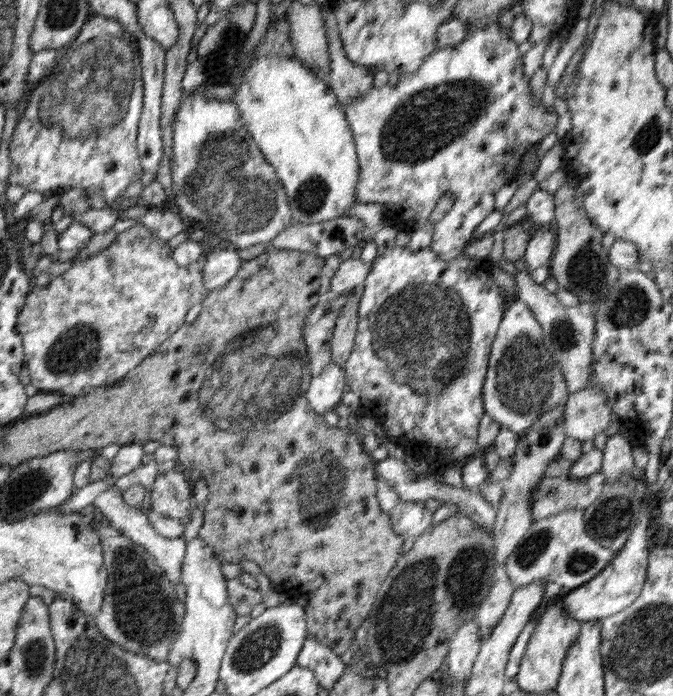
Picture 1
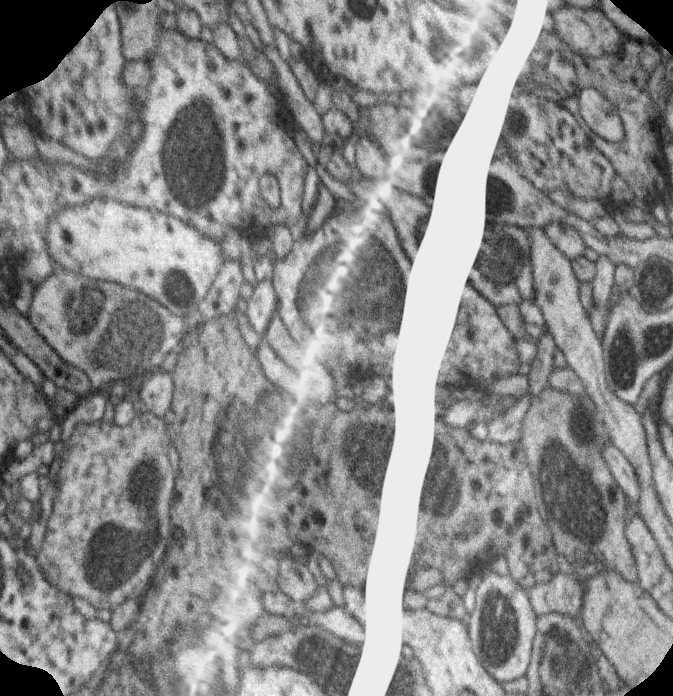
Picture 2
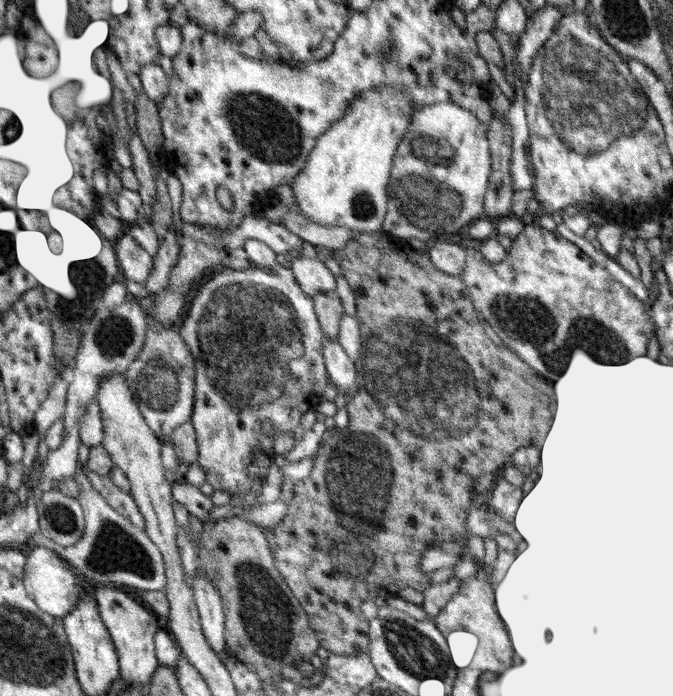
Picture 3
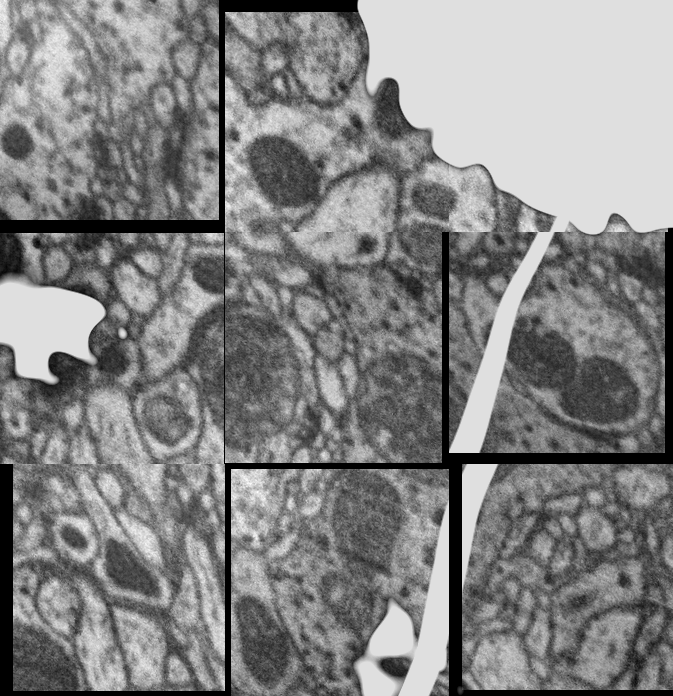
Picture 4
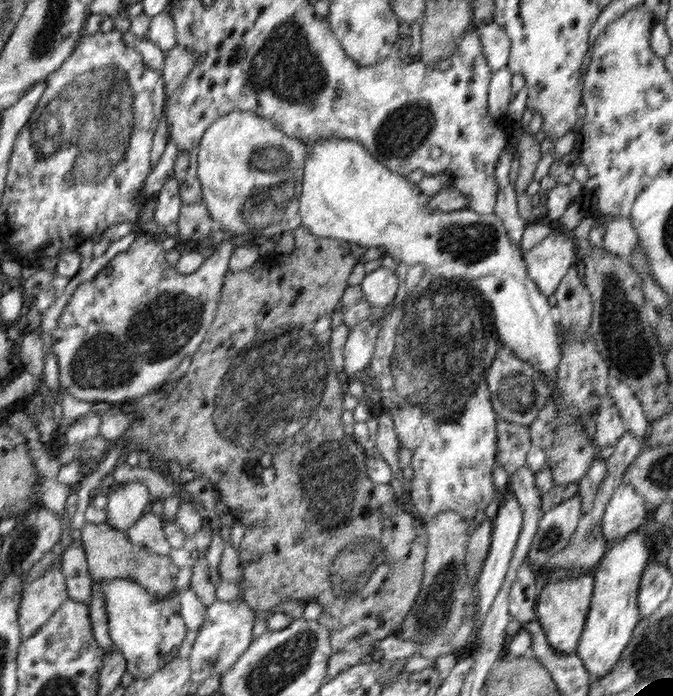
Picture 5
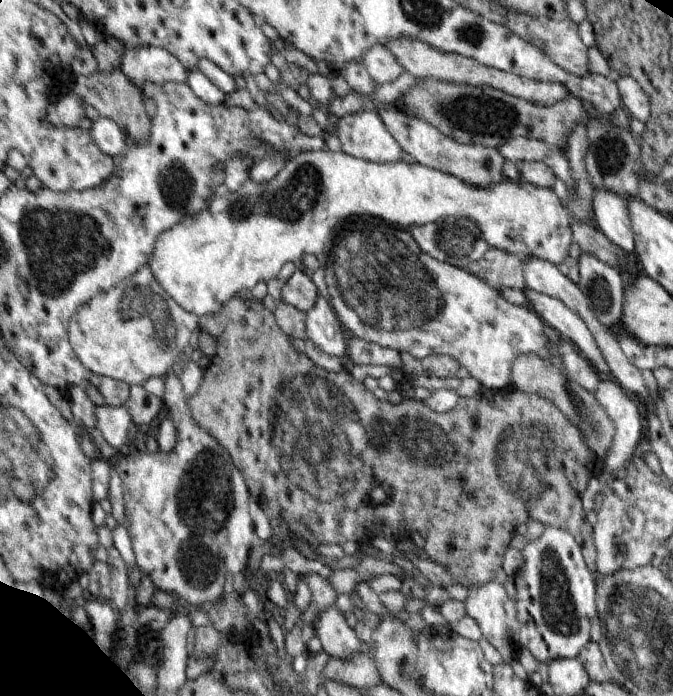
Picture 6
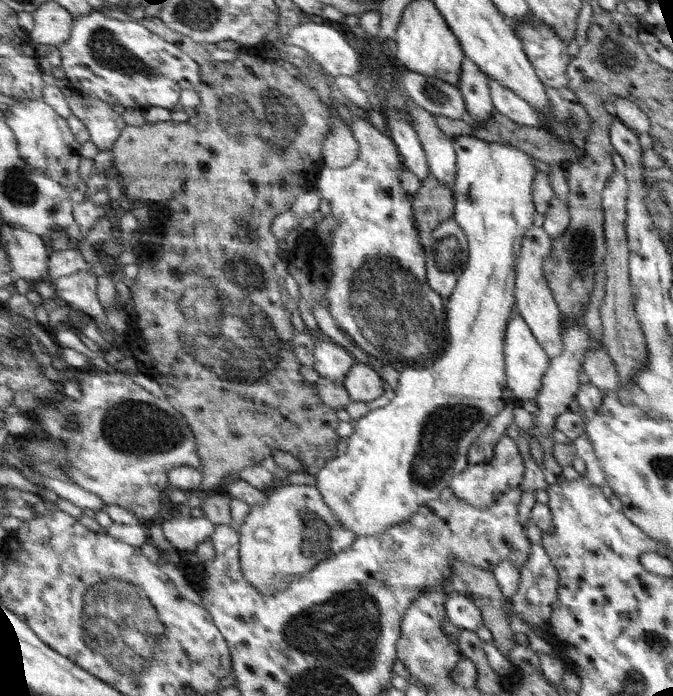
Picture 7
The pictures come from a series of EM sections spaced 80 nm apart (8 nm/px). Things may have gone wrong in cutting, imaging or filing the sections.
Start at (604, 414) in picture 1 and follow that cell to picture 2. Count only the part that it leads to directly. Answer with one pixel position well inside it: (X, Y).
(569, 241)

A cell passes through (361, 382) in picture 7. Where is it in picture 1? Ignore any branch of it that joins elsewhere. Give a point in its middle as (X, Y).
(353, 272)

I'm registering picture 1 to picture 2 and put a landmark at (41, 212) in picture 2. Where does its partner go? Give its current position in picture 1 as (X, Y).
(272, 56)

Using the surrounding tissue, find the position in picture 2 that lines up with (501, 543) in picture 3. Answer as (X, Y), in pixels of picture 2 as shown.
(330, 609)

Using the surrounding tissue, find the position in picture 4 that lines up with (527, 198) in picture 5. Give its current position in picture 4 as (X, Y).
(156, 211)

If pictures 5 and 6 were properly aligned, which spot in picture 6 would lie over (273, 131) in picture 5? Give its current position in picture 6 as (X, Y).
(106, 290)

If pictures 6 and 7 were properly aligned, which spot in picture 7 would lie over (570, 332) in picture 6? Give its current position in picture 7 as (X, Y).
(391, 115)

